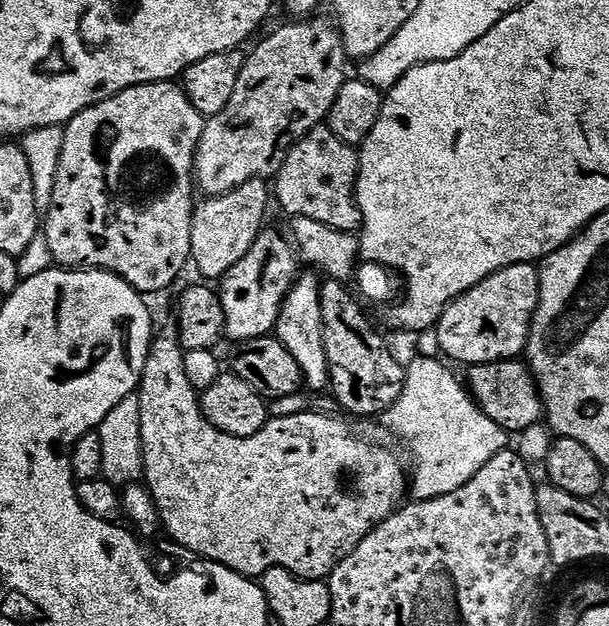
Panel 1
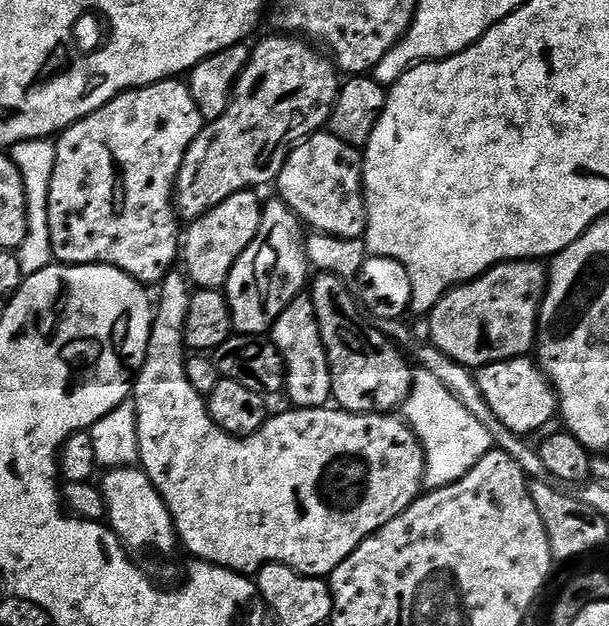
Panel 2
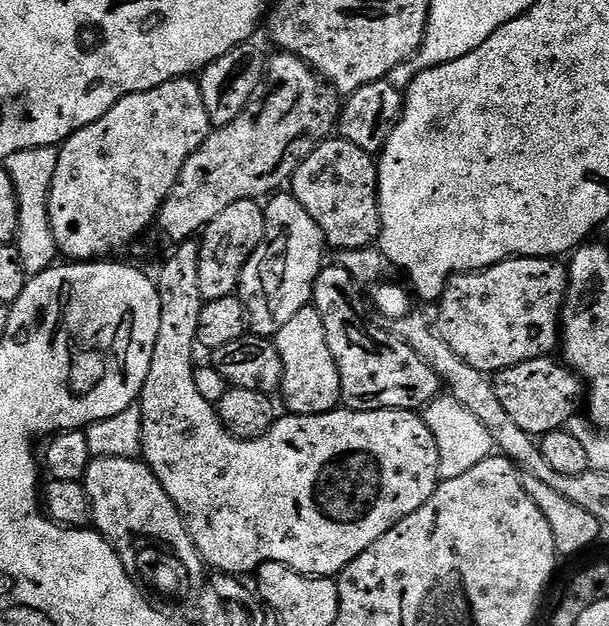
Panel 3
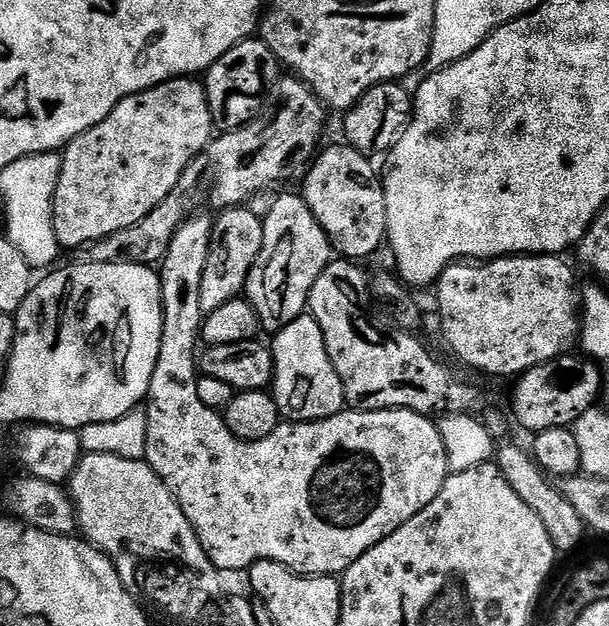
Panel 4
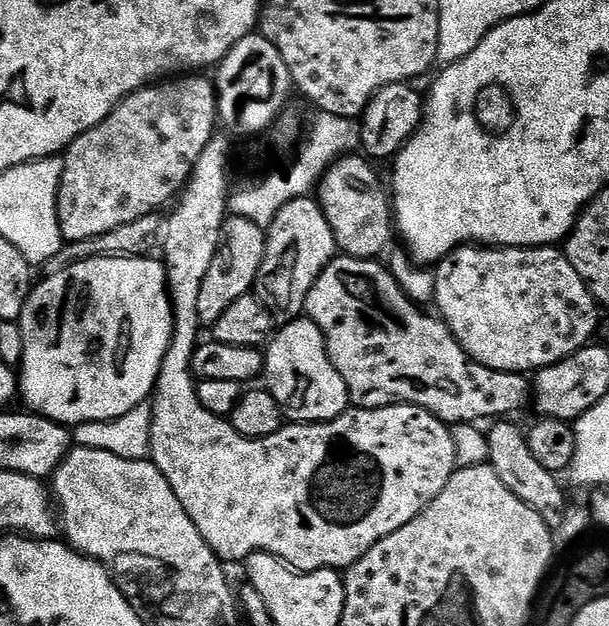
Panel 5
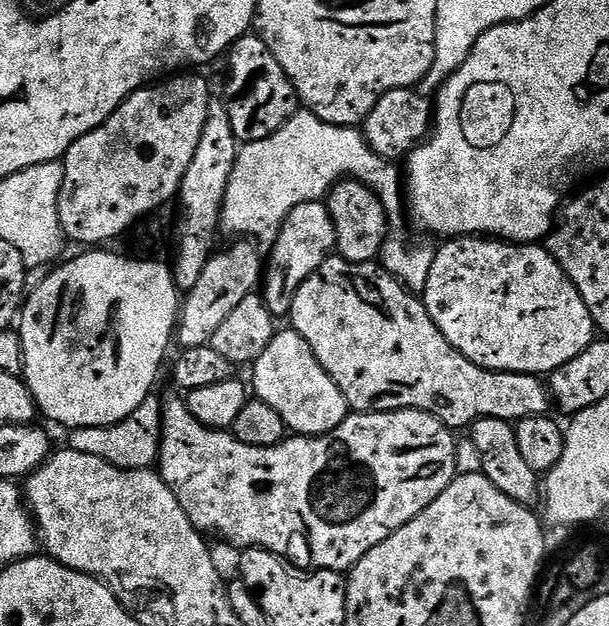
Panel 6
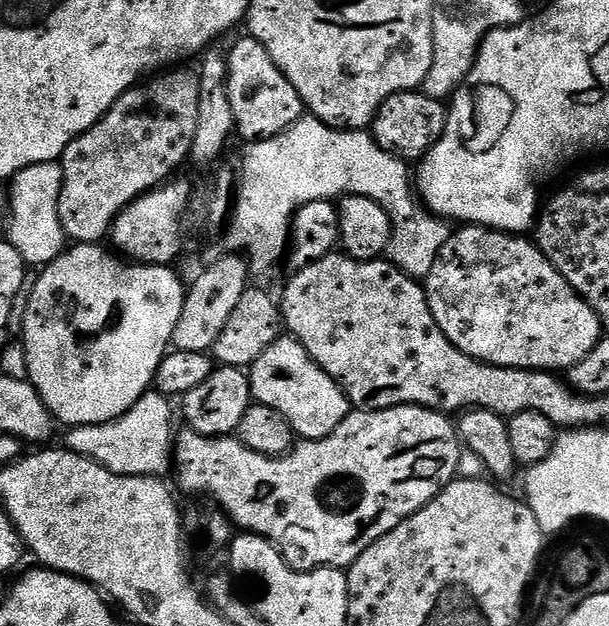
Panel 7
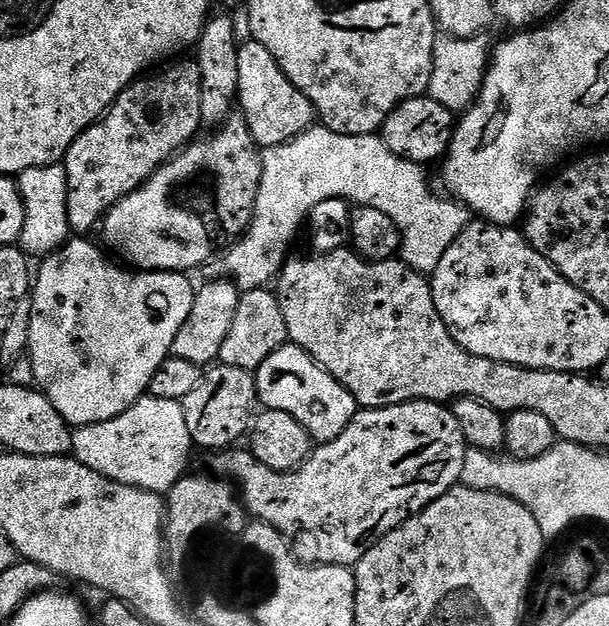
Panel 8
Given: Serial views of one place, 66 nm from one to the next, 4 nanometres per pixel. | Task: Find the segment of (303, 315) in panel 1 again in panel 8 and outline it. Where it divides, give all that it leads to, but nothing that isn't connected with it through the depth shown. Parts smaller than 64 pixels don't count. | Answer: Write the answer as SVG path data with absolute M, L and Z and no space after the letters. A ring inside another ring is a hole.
M291 342L284 344L262 366L257 368L256 394L259 403L270 410L282 410L290 418L298 418L312 435L313 441L327 442L338 438L342 430L355 418L358 405L354 397L342 387L306 350Z

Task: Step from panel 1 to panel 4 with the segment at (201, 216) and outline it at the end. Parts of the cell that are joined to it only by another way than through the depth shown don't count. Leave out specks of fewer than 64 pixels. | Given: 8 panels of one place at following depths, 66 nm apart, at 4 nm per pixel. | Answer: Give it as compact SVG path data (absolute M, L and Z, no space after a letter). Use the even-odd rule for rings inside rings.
M248 206L225 208L215 217L212 225L210 254L206 270L202 270L202 310L210 313L218 306L237 299L244 292L250 270L262 250L264 221ZM220 216L220 217L219 217Z

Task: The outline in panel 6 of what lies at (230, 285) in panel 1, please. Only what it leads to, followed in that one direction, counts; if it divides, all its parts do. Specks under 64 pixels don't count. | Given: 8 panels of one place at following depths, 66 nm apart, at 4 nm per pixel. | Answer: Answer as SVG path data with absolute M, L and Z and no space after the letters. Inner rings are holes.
M311 200L309 204L294 206L282 222L278 238L270 246L266 256L266 267L262 272L262 295L273 317L287 317L292 310L294 294L298 286L322 266L322 262L333 255L336 246L334 222L328 213L327 203Z

